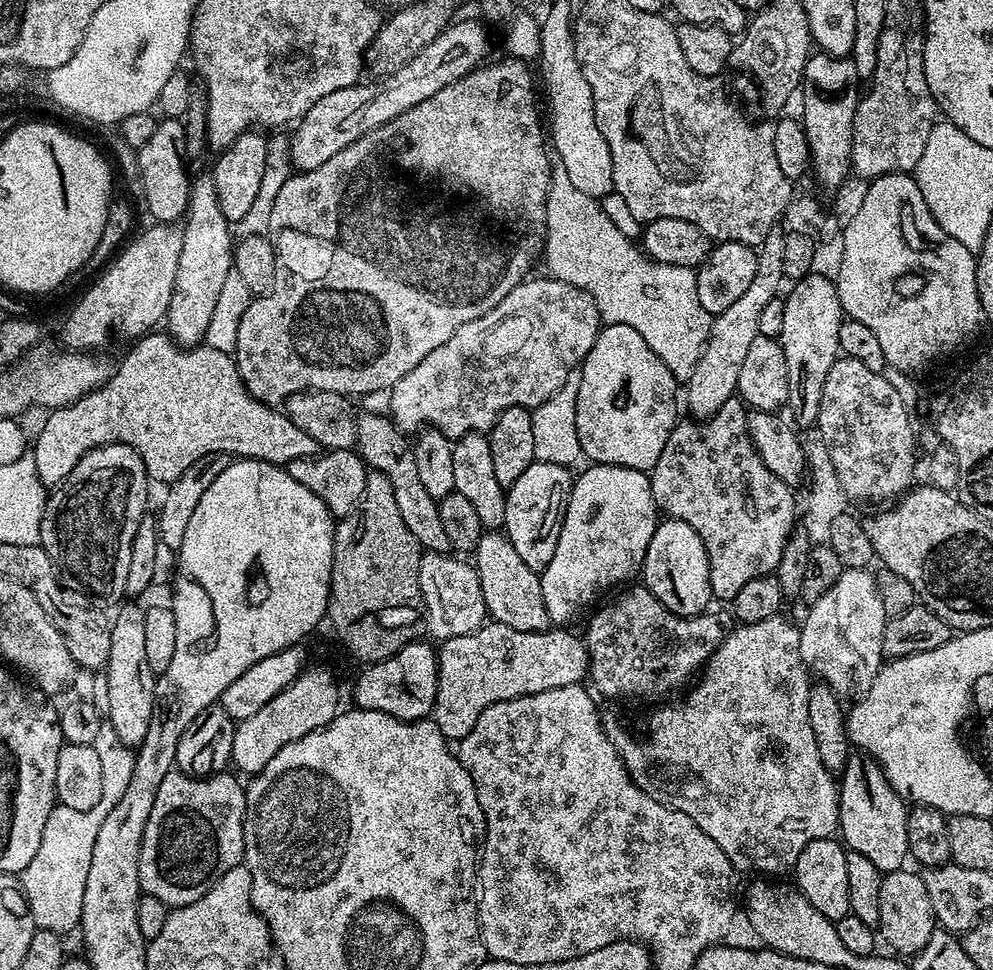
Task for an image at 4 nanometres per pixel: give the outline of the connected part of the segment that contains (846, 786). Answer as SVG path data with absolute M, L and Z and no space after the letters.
M852 754L838 780L840 794L839 835L849 849L870 858L883 874L899 872L908 855L909 805L890 786L879 764L867 754Z

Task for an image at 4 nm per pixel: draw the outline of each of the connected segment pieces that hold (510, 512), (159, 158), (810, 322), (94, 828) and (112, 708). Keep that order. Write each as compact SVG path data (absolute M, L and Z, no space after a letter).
M536 460L506 492L503 531L514 550L518 550L522 562L538 573L544 571L550 558L554 558L554 550L558 550L560 527L574 483L573 473L568 472L571 471L565 465Z
M176 118L161 119L157 123L154 134L136 153L140 181L144 191L142 203L148 207L153 221L172 224L179 221L188 211L190 175L188 176L187 170L184 169L184 156L186 157L184 125Z
M809 274L791 285L792 293L786 296L786 314L782 318L782 334L778 337L786 354L786 366L790 370L790 394L787 407L796 408L800 420L815 425L822 402L822 386L826 386L826 374L841 355L838 346L838 330L846 319L844 307L836 293L836 285L824 276Z
M57 806L52 809L50 818L46 818L38 852L18 876L37 929L67 934L79 925L82 894L86 894L86 874L90 874L90 854L94 854L94 838L98 838L98 826L102 826L103 817L104 812L99 807L70 810Z
M124 602L119 605L120 608L116 612L116 617L111 617L110 623L110 658L106 665L106 673L108 672L108 712L106 708L107 723L112 725L114 734L124 744L129 746L138 746L146 738L146 730L150 726L150 718L152 712L156 708L156 678L157 673L150 670L149 664L146 663L146 641L144 621L145 609L139 608L139 603Z

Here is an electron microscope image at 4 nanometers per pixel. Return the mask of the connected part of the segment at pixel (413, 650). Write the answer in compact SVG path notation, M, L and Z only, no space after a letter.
M431 643L408 644L390 658L369 663L356 680L352 696L357 709L389 712L399 720L423 720L431 717L438 690L438 652Z

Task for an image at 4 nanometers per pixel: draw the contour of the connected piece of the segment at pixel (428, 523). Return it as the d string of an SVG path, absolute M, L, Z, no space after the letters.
M368 412L364 416L363 413L356 421L355 451L359 452L371 471L381 472L386 474L386 478L390 478L390 486L394 486L394 503L398 505L398 514L402 514L402 522L406 522L410 534L418 538L421 549L447 553L449 546L442 527L442 518L438 518L438 502L430 498L430 494L426 494L426 489L422 487L409 437L387 415L379 416L376 412Z

